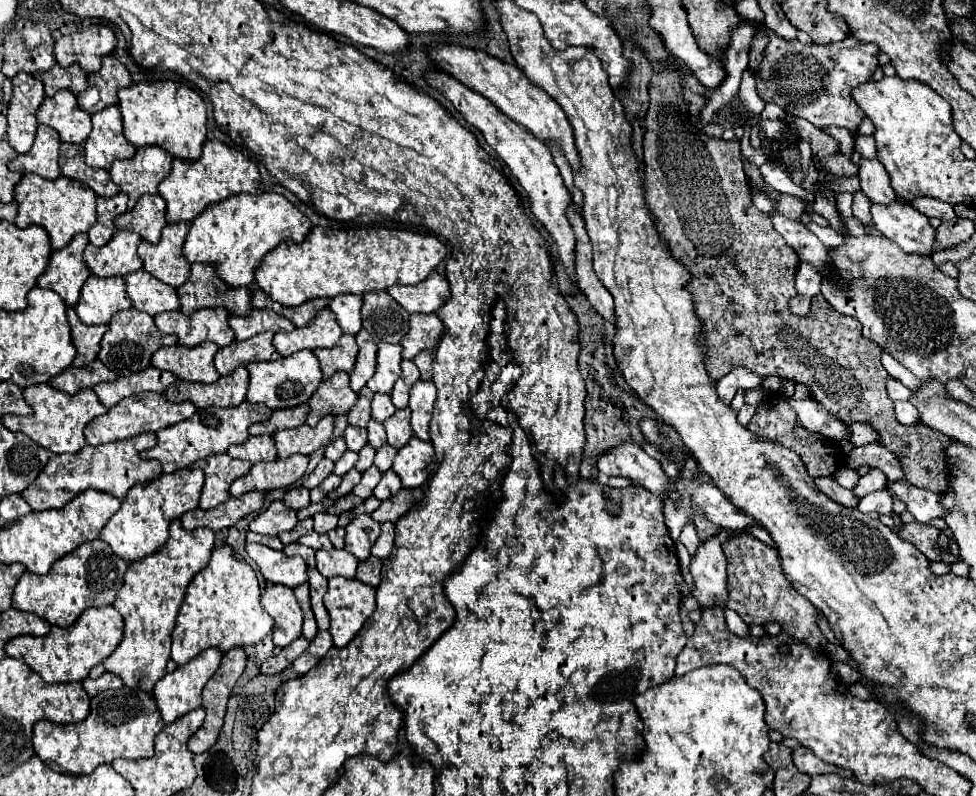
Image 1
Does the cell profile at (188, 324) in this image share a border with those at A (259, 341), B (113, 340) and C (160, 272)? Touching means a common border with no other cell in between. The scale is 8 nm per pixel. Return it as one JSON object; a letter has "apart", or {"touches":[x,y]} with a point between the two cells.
{"A":{"touches":[228,343]},"B":{"touches":[164,332]},"C":"apart"}

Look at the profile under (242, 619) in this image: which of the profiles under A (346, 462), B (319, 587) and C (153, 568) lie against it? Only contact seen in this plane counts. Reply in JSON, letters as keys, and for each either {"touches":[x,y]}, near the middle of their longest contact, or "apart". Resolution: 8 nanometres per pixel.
{"A":"apart","B":"apart","C":{"touches":[183,600]}}

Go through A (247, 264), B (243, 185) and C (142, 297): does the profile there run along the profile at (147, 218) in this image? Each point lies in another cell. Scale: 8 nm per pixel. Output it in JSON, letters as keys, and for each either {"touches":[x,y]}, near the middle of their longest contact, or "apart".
{"A":"apart","B":{"touches":[165,207]},"C":"apart"}

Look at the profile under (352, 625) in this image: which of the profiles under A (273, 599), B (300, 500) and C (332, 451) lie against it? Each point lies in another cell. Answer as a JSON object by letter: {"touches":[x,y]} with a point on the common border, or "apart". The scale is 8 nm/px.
{"A":"apart","B":"apart","C":"apart"}

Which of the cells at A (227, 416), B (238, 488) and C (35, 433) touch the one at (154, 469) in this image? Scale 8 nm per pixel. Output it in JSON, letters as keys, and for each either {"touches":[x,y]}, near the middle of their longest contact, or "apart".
{"A":{"touches":[152,458]},"B":"apart","C":{"touches":[71,452]}}

